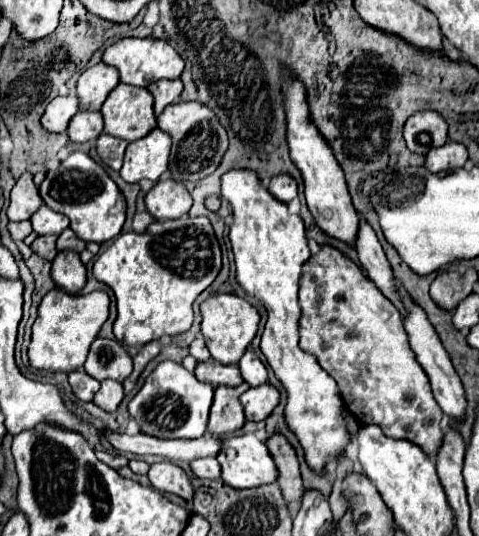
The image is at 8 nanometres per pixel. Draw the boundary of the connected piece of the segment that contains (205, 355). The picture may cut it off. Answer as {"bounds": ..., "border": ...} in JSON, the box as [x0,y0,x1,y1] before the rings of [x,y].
{"bounds":[190,334,210,362],"border":[[[196,334],[194,342],[190,344],[190,354],[192,354],[198,362],[200,362],[200,360],[208,360],[208,358],[210,358],[210,352],[208,352],[208,348],[206,348],[206,344],[204,344],[202,334]]]}

